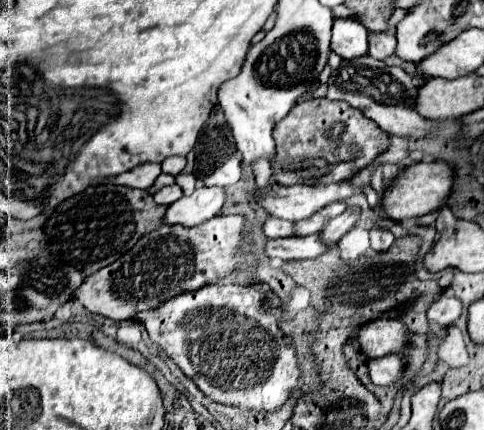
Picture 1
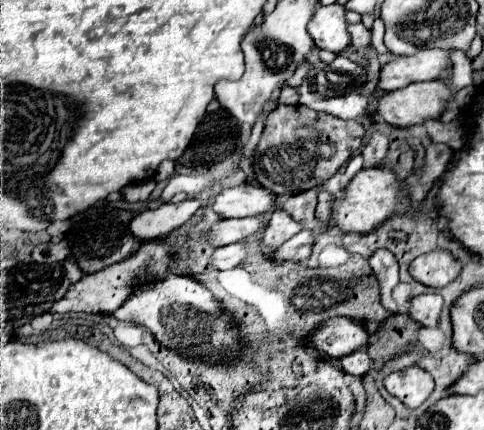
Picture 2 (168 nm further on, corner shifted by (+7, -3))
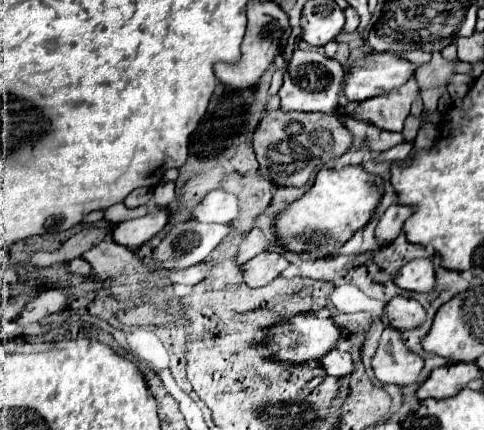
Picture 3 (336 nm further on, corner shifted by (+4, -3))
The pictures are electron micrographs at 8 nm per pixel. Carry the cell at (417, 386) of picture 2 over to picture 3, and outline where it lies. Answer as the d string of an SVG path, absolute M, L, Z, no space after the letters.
M385 327L379 349L373 357L375 377L383 385L399 385L399 387L417 385L421 381L425 361L419 355L411 353L399 337L401 337L399 329Z

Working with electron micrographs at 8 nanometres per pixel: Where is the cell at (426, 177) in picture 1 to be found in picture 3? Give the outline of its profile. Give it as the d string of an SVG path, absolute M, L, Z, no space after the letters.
M361 165L343 167L339 171L321 169L315 177L315 185L279 213L275 221L279 243L283 243L289 251L305 251L311 257L337 255L339 247L373 219L381 197L383 187L379 185L379 177L365 171Z

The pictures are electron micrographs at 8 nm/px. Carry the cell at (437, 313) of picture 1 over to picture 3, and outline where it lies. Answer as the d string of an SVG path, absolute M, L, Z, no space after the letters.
M395 297L387 303L387 317L391 327L399 331L407 331L407 329L417 329L425 321L427 313L417 299Z

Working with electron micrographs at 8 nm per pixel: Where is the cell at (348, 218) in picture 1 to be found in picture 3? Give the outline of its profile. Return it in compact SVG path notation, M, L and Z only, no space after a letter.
M265 251L243 265L243 279L249 287L261 287L273 281L289 267L289 259L281 253Z

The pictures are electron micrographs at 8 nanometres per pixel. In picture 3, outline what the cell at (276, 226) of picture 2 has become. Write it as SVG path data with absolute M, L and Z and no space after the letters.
M259 227L253 229L253 231L241 241L241 245L239 245L239 251L237 251L237 263L239 263L239 265L247 263L247 261L253 259L255 255L267 251L269 245L271 245L271 241L265 239L263 229L259 229Z

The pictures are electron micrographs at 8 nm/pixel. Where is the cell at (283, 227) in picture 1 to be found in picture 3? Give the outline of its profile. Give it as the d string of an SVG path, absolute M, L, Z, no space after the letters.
M195 219L187 221L187 223L179 223L175 225L165 239L159 243L157 249L153 249L153 257L167 269L187 269L191 265L201 263L219 243L223 243L223 239L233 231L231 225L219 225L219 223L199 223Z

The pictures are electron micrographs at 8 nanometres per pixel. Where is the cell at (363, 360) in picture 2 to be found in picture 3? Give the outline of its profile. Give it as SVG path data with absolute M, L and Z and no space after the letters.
M339 349L329 351L323 359L319 359L319 363L325 369L325 373L333 375L333 377L345 377L355 369L351 355L347 351L339 351Z

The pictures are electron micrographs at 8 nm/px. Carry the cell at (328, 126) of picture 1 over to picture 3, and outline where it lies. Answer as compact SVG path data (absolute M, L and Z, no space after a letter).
M271 111L267 113L255 135L253 149L259 161L259 173L275 187L303 187L319 169L339 159L353 143L351 131L341 123L339 115L327 113L297 113L297 111Z

